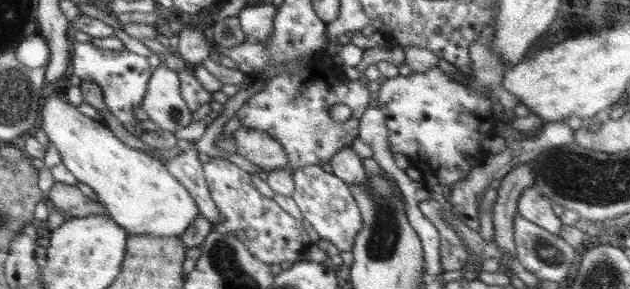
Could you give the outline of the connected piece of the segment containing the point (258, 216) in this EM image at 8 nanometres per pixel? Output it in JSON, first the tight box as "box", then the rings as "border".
{"box":[203,157,313,265],"border":[[[213,157],[203,164],[203,173],[210,198],[218,208],[219,222],[213,226],[214,231],[234,234],[250,254],[267,265],[298,262],[298,256],[309,250],[313,243],[303,221],[290,216],[273,198],[260,194],[246,171],[226,159]]]}

